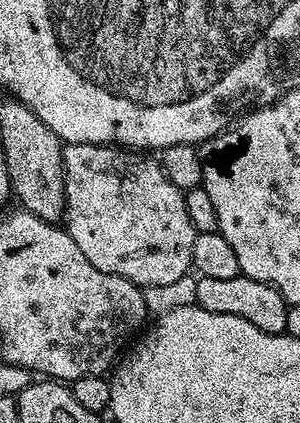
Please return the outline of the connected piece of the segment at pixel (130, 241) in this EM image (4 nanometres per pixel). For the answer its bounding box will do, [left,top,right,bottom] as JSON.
[64,143,196,287]

